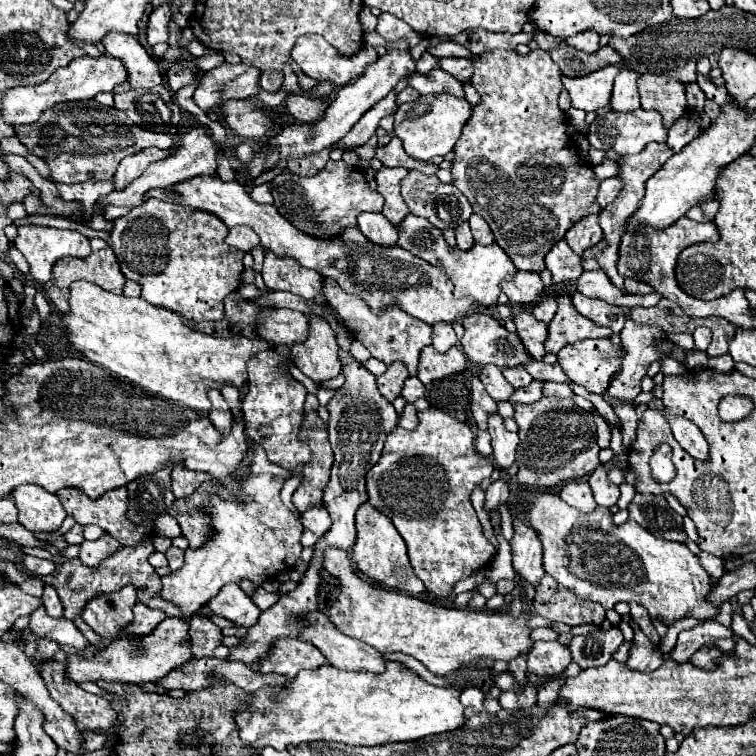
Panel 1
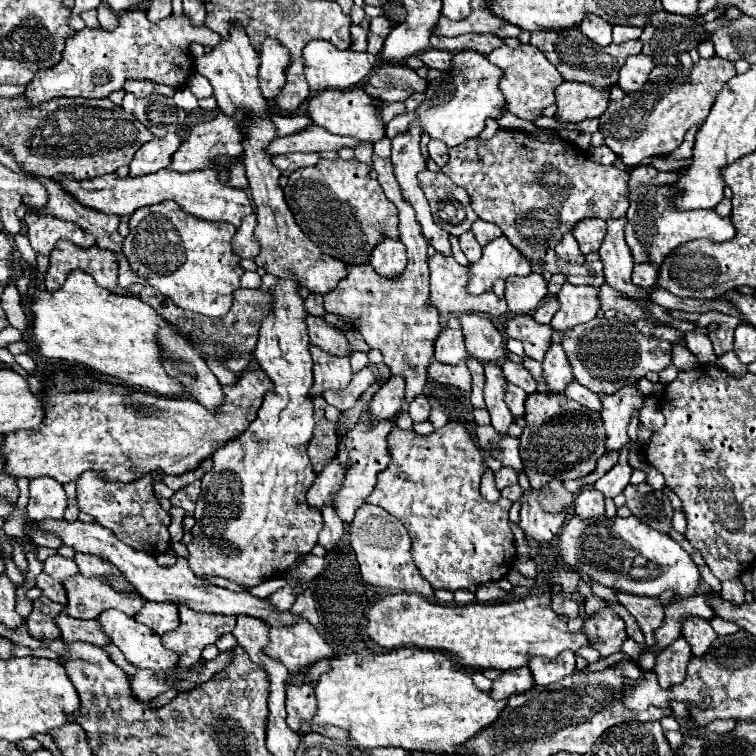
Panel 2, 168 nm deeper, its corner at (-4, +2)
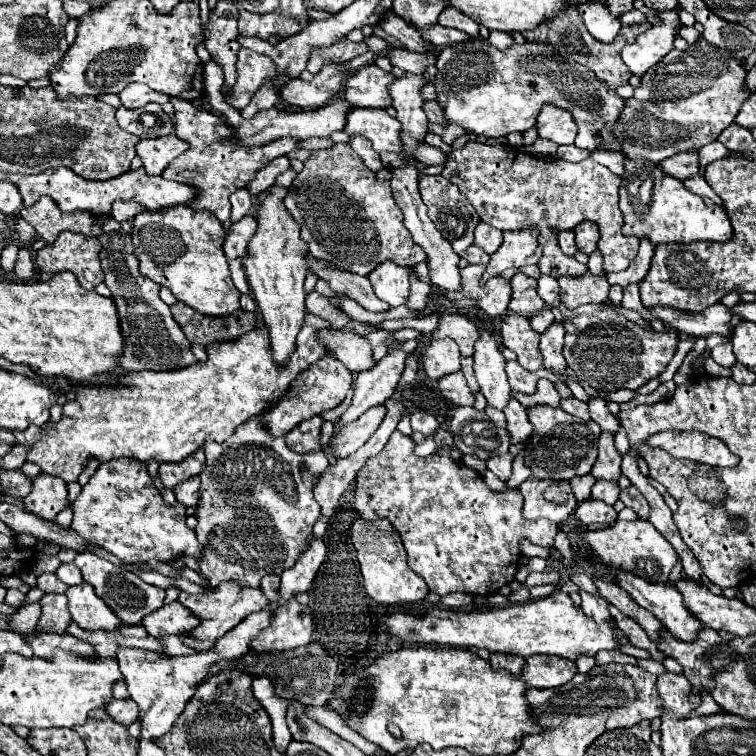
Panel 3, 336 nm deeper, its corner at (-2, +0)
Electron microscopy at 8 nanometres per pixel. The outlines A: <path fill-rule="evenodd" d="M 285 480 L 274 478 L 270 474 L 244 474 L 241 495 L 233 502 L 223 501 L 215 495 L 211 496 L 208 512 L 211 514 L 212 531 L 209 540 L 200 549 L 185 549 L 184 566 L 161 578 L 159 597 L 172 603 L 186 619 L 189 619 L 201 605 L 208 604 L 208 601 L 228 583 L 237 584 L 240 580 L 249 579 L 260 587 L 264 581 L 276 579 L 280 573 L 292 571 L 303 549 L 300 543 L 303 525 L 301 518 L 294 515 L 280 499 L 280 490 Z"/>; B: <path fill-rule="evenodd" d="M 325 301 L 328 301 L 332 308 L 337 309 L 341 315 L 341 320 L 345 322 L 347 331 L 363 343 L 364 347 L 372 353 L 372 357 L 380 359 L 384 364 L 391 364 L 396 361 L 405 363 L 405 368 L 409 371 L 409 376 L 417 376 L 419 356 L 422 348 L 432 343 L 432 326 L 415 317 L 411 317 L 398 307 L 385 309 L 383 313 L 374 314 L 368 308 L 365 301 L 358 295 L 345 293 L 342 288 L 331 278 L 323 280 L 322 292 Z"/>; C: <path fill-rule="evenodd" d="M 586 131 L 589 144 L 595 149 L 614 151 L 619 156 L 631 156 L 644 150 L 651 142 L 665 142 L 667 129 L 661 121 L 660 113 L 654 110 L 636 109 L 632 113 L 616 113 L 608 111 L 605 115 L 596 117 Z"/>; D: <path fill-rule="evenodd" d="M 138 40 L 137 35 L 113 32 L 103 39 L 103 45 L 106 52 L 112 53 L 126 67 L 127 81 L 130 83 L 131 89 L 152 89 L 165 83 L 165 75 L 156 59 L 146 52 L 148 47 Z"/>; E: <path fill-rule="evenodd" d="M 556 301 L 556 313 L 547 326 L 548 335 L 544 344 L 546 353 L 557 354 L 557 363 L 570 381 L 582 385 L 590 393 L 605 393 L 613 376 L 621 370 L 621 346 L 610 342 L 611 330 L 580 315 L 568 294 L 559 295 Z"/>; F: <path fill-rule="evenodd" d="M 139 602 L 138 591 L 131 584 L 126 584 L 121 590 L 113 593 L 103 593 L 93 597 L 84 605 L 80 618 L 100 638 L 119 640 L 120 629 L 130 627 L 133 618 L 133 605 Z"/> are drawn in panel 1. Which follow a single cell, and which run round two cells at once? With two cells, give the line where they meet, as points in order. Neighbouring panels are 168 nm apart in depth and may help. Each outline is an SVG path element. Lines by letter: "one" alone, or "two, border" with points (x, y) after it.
A: one
B: one
C: one
D: one
E: two, border (608, 338), (588, 337), (577, 340), (564, 345), (556, 353)
F: one

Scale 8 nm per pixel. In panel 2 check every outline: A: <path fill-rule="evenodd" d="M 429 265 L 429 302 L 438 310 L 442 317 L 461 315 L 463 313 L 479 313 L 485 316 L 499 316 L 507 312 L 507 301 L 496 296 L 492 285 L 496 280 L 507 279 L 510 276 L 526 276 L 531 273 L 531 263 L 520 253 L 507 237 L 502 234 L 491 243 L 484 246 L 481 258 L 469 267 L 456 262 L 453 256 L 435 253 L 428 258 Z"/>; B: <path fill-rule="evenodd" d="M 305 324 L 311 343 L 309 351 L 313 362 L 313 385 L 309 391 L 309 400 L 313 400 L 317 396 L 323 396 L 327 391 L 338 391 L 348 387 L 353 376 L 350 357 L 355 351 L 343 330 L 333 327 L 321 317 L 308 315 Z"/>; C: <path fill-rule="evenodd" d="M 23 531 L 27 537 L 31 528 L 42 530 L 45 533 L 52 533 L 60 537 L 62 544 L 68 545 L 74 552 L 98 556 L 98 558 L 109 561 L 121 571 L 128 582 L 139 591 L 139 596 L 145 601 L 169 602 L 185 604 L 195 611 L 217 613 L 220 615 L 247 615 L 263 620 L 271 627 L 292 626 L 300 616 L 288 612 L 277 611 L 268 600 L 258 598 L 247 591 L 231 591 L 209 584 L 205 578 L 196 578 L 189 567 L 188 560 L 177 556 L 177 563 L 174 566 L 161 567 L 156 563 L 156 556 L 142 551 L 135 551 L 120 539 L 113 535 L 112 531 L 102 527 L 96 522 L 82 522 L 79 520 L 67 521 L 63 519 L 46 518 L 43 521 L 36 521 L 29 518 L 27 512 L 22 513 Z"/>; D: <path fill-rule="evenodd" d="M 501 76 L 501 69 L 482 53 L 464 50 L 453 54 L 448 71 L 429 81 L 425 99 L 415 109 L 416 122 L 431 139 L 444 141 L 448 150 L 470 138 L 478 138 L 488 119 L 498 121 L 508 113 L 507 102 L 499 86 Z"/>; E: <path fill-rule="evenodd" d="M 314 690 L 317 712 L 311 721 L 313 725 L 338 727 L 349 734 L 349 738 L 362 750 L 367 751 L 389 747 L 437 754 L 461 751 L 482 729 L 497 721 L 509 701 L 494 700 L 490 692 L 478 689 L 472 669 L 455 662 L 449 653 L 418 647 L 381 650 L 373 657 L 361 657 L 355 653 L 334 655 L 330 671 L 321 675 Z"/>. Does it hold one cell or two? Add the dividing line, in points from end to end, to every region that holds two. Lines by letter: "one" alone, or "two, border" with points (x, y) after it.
A: two, border (469, 267), (466, 284), (467, 290), (472, 294), (491, 290)
B: two, border (310, 344), (315, 344), (330, 354), (343, 355), (349, 358)
C: one
D: one
E: one

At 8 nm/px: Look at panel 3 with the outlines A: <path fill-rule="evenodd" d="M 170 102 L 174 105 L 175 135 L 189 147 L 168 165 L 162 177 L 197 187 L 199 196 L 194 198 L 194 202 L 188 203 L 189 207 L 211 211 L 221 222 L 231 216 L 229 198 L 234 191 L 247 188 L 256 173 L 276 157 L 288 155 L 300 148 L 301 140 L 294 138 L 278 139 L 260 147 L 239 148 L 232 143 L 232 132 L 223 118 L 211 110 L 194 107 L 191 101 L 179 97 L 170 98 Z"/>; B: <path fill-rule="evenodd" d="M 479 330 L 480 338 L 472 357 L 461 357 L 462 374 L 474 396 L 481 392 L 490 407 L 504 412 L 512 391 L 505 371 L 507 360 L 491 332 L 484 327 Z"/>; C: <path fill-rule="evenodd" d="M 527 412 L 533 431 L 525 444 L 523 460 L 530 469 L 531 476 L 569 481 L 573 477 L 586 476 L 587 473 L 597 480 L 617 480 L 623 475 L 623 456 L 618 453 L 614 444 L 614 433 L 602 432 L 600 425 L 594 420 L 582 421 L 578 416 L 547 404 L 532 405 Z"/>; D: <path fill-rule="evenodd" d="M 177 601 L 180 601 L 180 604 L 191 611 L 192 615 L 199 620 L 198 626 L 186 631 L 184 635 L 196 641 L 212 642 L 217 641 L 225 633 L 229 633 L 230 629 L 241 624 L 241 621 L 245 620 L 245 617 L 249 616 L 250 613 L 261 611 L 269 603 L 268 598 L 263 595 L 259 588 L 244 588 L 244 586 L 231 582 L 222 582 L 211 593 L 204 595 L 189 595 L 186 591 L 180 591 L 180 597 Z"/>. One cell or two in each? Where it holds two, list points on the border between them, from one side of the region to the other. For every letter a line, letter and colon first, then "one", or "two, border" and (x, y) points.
A: one
B: two, border (472, 357), (472, 368), (480, 391)
C: two, border (603, 432), (598, 438), (597, 457), (590, 472)
D: one

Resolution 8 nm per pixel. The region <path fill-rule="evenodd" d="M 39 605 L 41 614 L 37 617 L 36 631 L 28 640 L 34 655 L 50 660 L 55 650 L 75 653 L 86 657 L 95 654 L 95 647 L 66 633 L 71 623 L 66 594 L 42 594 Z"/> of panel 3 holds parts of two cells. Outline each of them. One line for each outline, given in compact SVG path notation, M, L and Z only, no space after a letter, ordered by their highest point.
M42 594L39 605L41 614L37 617L36 631L62 634L71 623L66 594Z
M34 631L33 638L28 640L33 649L34 655L50 660L52 659L55 650L63 650L64 652L75 653L86 657L91 657L95 654L95 647L92 644L87 644L72 635L64 632L62 634L41 633Z

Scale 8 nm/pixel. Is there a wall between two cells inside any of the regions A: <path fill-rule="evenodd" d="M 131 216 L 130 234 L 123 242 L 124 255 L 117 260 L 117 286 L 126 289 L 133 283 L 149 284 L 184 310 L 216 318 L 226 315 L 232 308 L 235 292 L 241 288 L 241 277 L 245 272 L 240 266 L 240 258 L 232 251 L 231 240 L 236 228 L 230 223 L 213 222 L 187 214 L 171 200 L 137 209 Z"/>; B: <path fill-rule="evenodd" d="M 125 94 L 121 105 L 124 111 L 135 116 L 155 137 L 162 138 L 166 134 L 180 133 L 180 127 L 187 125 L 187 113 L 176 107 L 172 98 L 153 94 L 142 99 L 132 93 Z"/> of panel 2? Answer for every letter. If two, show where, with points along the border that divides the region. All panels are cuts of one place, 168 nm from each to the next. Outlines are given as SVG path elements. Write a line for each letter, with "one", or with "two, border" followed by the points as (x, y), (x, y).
A: two, border (124, 255), (130, 268), (149, 283)
B: one

